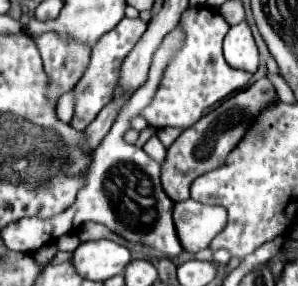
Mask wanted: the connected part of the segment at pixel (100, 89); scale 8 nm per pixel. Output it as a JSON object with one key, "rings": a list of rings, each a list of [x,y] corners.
{"rings":[[[123,18],[111,32],[103,34],[99,38],[99,42],[93,46],[93,54],[91,54],[91,62],[89,68],[85,70],[83,78],[77,82],[75,86],[75,116],[71,120],[71,126],[77,130],[85,130],[87,124],[91,124],[95,120],[95,116],[99,114],[99,110],[111,102],[111,92],[115,92],[115,84],[119,84],[119,64],[123,64],[125,56],[133,50],[133,46],[137,44],[139,36],[143,36],[143,32],[147,30],[147,24],[143,20],[131,20],[131,18]]]}

